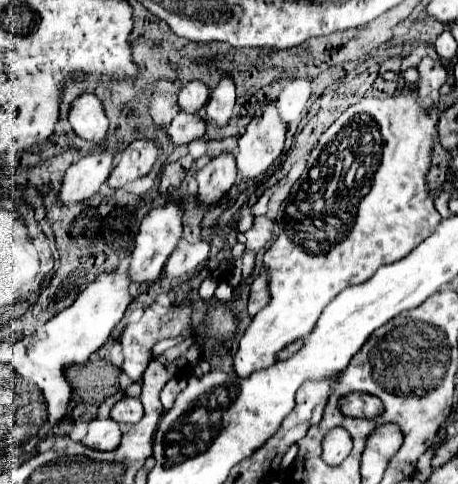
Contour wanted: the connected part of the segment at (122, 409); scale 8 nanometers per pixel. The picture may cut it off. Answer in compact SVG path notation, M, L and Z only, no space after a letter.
M125 396L121 398L113 410L111 410L111 418L117 422L127 422L127 424L137 424L143 416L143 406L139 398L133 396Z

